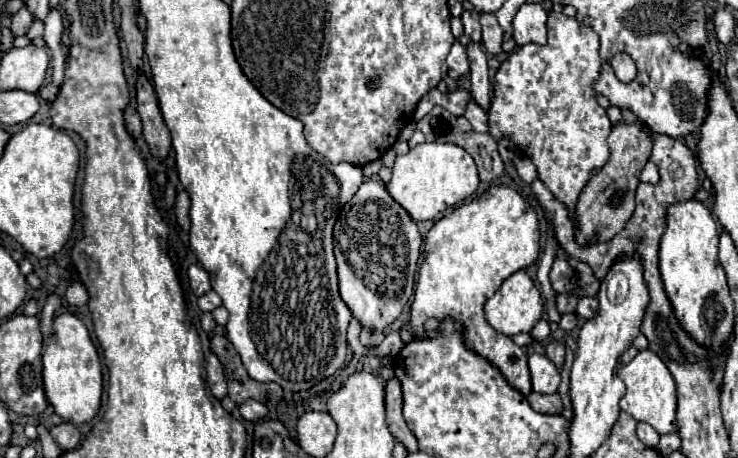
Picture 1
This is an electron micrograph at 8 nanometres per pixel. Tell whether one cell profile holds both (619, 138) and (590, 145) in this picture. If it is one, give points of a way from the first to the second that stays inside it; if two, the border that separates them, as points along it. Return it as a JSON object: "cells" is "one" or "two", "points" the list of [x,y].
{"cells":"two","points":[[578,199],[587,182],[603,169],[606,161],[609,161],[610,148],[608,137],[612,130],[612,123]]}

